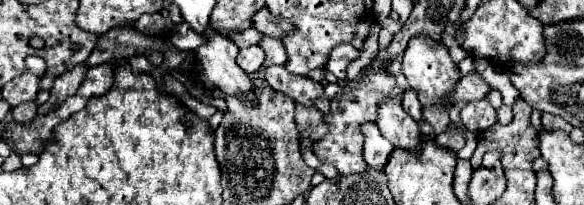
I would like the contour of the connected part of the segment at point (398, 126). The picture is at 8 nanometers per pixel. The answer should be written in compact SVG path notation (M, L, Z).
M387 96L379 108L377 108L377 126L381 128L381 134L391 140L397 148L415 150L419 146L419 124L407 116L407 112L401 108L399 100L393 96Z

